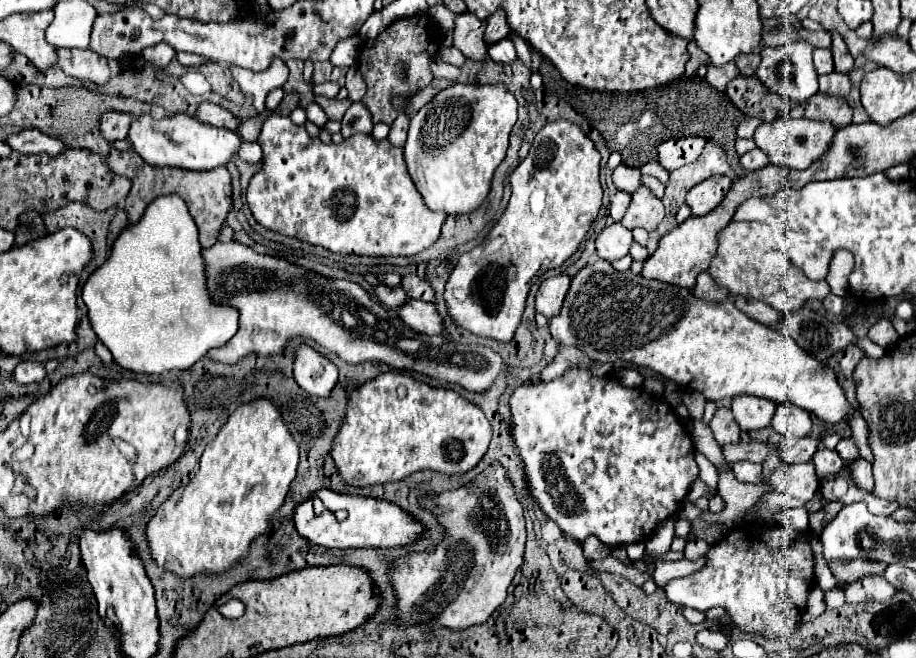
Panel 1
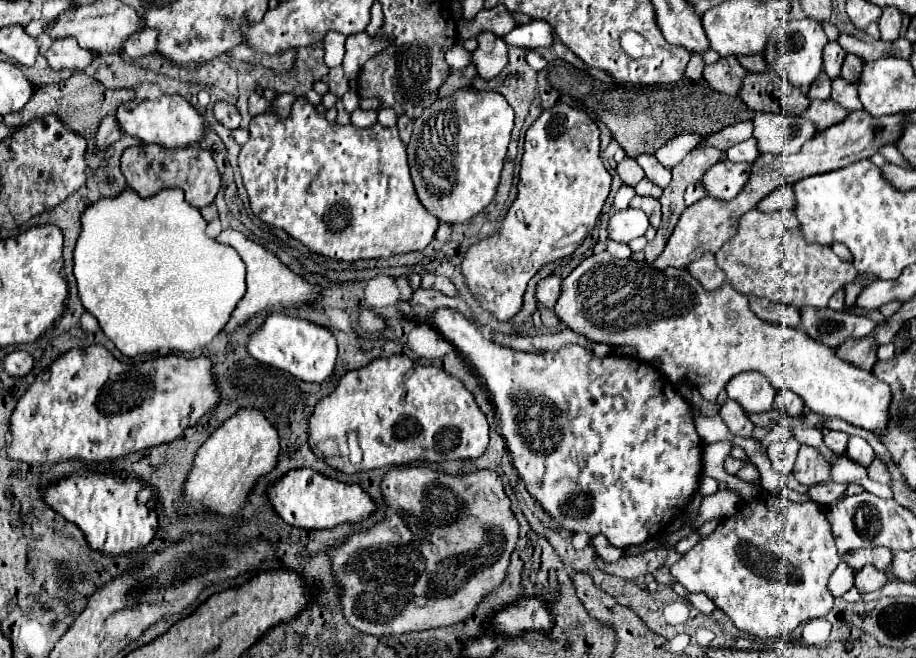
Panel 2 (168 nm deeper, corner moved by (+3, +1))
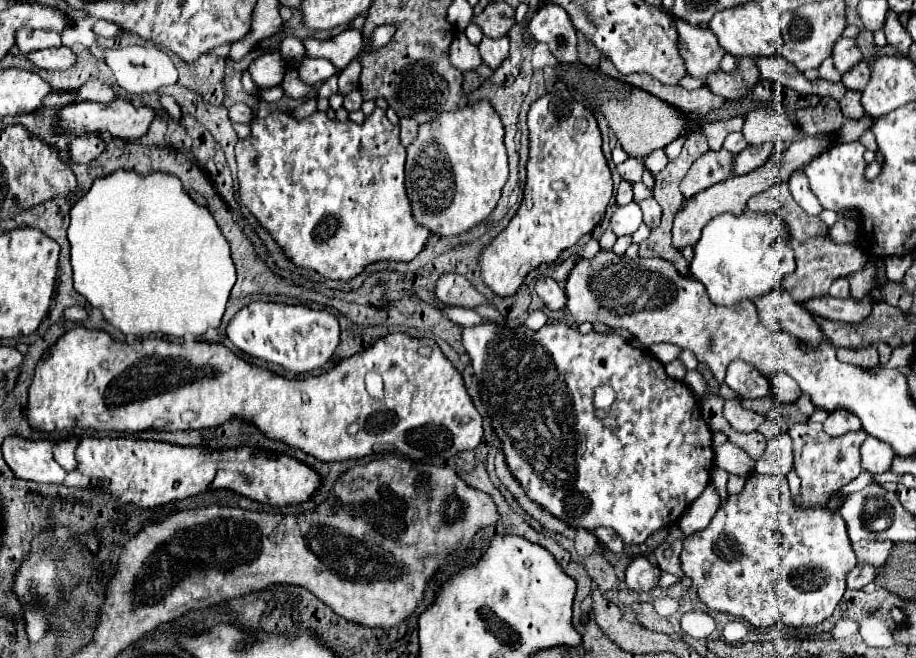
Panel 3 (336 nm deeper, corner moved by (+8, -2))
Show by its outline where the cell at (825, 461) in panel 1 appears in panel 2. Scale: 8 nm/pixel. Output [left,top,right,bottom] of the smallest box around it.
[824,431,848,455]

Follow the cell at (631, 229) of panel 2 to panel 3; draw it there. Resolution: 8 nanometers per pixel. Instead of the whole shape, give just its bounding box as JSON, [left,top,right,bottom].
[611,202,641,236]

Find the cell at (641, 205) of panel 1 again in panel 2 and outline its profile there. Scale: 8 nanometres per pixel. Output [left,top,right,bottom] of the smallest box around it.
[630,195,660,229]

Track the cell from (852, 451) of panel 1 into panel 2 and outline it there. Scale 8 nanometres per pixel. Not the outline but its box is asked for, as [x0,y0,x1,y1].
[846,437,876,467]

